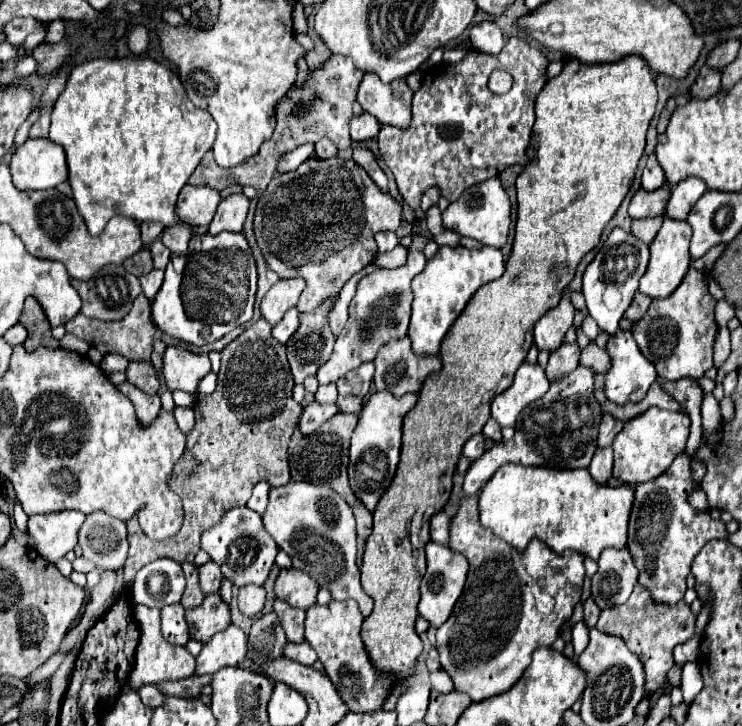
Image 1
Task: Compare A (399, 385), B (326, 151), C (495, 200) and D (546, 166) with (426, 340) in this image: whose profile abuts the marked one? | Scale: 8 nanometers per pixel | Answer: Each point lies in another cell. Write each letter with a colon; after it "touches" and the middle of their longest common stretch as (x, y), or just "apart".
A: touches (416, 351)
B: apart
C: touches (494, 246)
D: touches (467, 302)

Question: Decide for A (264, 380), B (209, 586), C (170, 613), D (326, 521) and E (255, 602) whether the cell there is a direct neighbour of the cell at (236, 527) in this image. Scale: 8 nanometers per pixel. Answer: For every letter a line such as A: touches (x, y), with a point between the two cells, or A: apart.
A: touches (218, 521)
B: touches (219, 567)
C: apart
D: touches (269, 533)
E: touches (251, 583)

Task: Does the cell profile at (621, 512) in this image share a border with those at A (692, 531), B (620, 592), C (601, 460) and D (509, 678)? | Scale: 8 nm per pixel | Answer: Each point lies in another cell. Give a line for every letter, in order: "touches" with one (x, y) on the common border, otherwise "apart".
A: touches (629, 516)
B: touches (610, 547)
C: touches (595, 479)
D: touches (529, 540)

